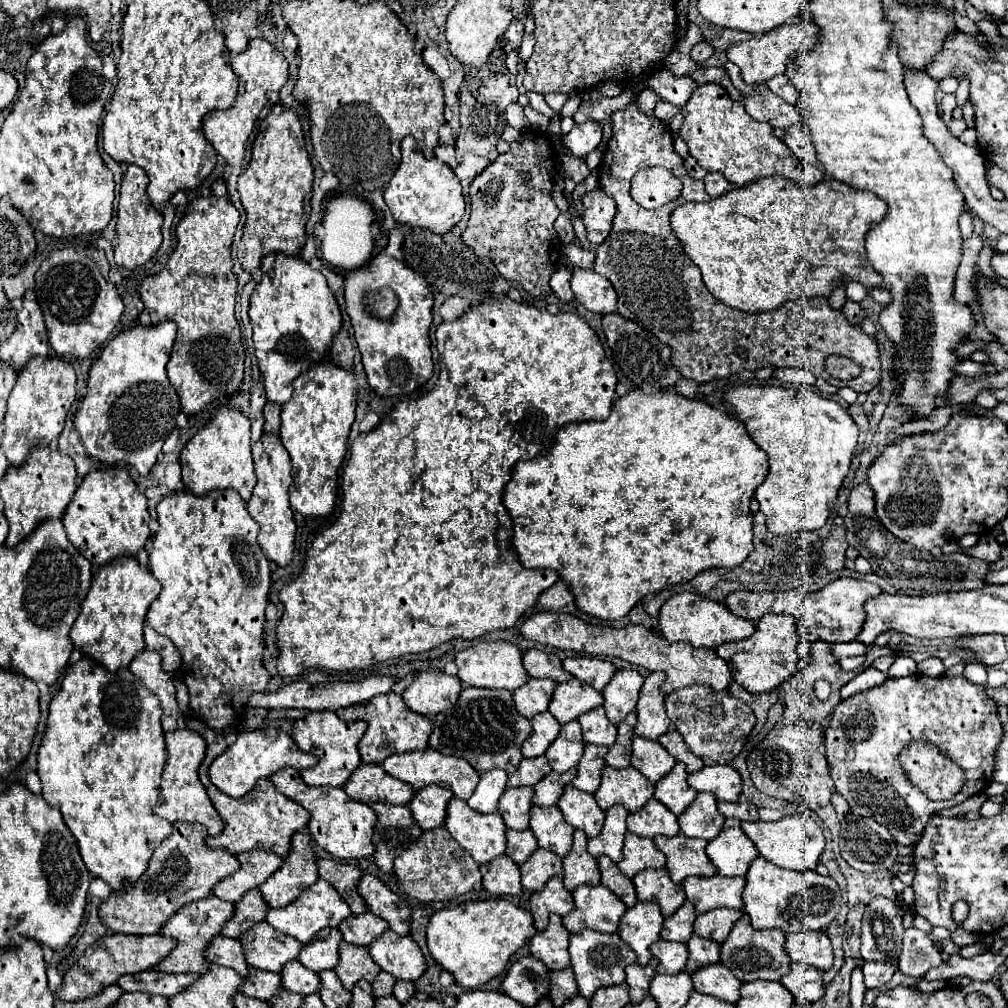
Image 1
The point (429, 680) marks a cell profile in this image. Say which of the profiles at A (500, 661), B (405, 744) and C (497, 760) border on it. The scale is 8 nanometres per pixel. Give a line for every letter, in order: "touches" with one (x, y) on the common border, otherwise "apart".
A: touches (460, 680)
B: touches (412, 710)
C: touches (452, 706)

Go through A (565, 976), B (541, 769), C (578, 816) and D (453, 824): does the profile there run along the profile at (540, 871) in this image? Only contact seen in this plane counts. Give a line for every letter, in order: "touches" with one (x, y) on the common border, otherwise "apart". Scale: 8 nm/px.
A: apart
B: apart
C: apart
D: apart

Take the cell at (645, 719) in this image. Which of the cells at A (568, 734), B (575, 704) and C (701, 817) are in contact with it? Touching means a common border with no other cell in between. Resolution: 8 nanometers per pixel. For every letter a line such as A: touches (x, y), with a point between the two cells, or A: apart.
A: apart
B: apart
C: apart

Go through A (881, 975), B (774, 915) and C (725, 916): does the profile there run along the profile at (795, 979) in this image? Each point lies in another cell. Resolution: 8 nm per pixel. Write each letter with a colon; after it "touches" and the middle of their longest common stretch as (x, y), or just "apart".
A: apart
B: apart
C: apart

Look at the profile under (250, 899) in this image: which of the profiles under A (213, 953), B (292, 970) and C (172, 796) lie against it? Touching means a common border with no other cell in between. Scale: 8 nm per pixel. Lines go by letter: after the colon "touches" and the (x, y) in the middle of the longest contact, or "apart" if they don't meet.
A: touches (228, 936)
B: apart
C: apart

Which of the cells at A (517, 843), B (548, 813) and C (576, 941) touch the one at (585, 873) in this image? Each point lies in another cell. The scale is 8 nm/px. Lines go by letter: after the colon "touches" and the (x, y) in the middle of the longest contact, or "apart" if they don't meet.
A: apart
B: touches (571, 843)
C: apart

